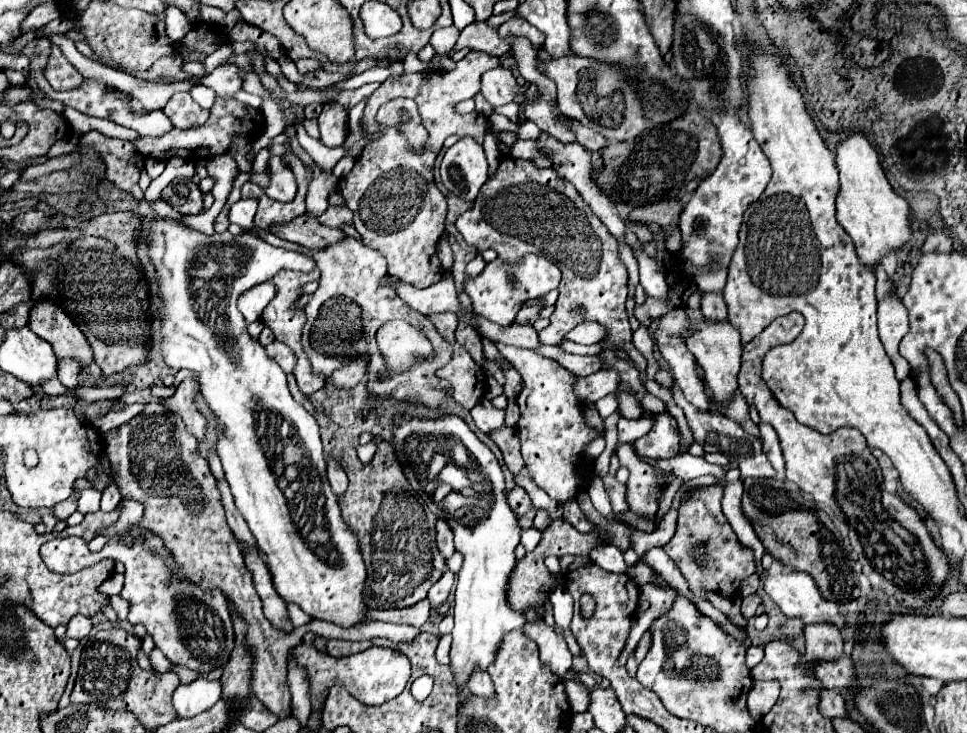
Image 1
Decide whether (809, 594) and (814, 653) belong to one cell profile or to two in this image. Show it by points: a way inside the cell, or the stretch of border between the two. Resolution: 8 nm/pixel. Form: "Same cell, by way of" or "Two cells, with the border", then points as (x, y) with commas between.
Two cells, with the border (804, 626), (819, 623), (828, 623), (834, 625), (840, 631)

